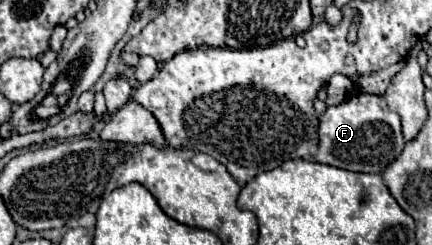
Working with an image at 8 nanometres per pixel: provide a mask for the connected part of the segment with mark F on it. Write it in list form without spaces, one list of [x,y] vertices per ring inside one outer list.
[[[352,94],[346,102],[330,106],[326,114],[320,116],[318,146],[318,154],[314,156],[316,162],[352,172],[382,174],[388,164],[392,164],[400,156],[404,148],[400,118],[398,114],[388,110],[382,96]]]

